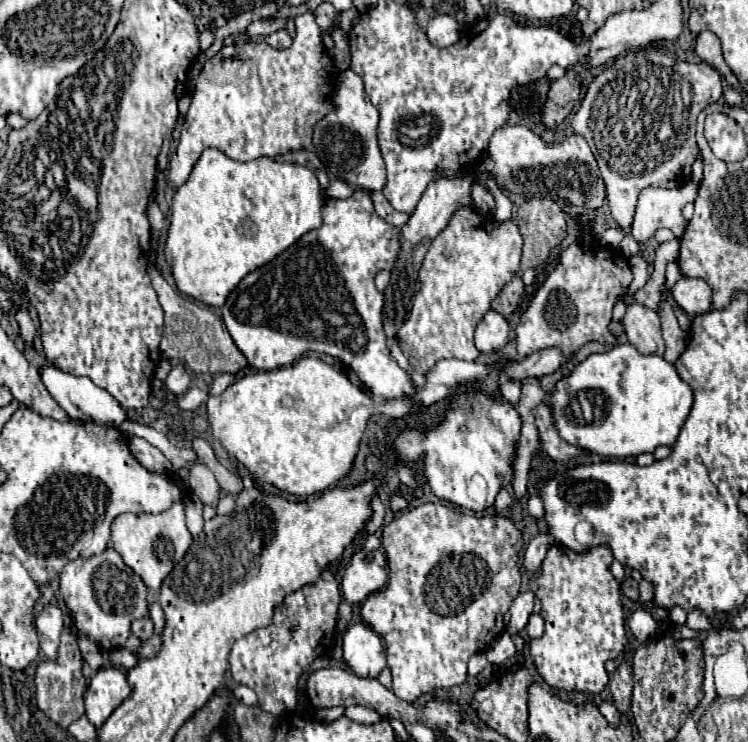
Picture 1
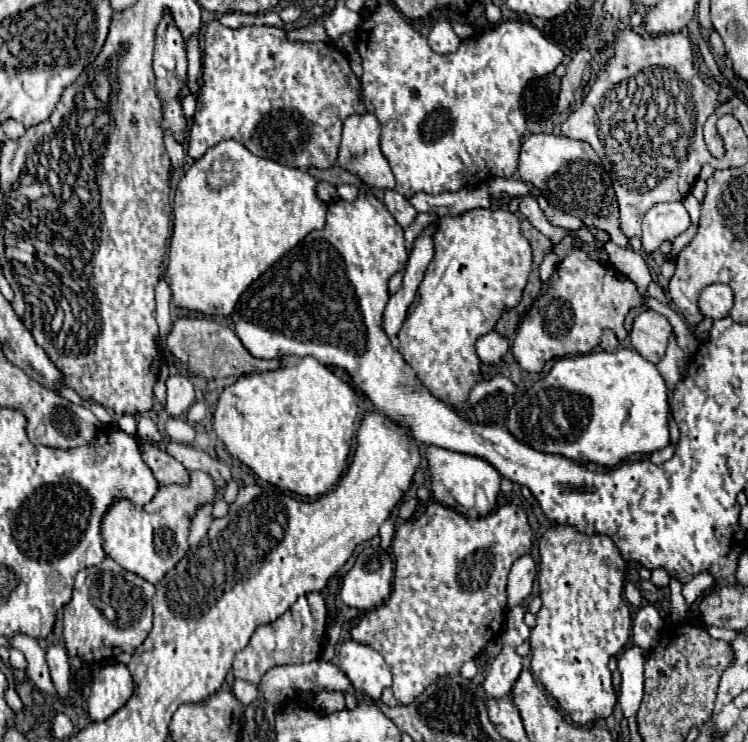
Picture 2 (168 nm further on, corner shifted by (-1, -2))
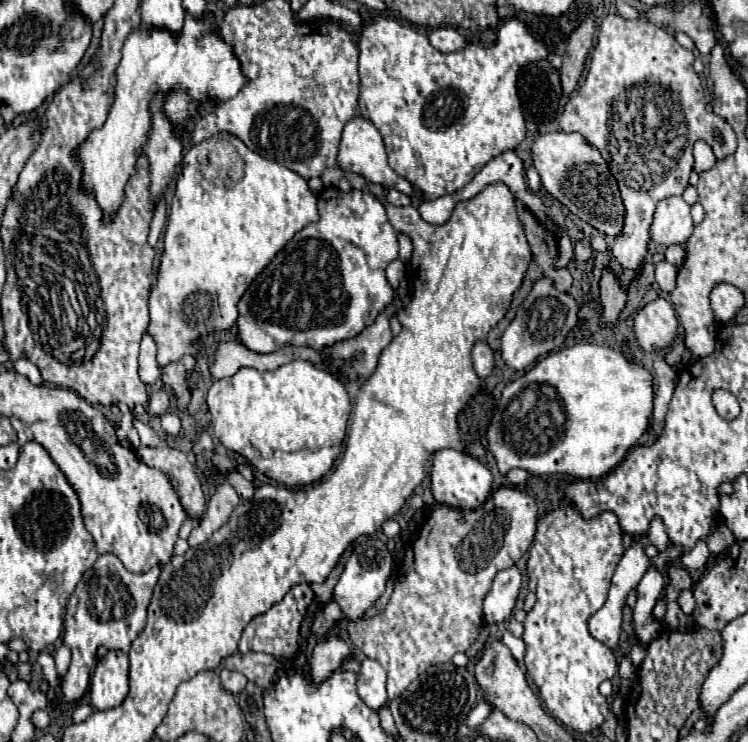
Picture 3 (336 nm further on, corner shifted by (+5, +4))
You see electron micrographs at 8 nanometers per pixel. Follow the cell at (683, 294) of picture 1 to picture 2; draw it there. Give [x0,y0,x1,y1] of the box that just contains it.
[698,285,732,319]

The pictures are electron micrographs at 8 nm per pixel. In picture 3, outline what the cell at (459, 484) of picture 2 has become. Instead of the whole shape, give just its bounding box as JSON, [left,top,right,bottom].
[430,449,492,509]

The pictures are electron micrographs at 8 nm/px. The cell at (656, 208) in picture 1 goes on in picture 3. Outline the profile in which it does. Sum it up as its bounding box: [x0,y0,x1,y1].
[650,197,694,245]

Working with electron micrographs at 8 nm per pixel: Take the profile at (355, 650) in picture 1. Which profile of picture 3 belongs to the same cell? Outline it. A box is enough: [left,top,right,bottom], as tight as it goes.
[358,659,388,709]

